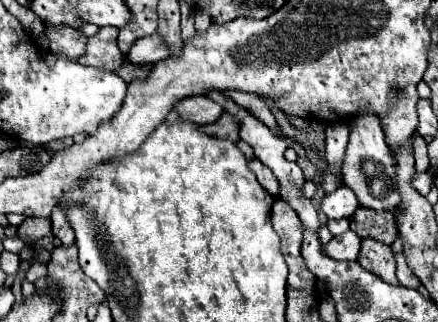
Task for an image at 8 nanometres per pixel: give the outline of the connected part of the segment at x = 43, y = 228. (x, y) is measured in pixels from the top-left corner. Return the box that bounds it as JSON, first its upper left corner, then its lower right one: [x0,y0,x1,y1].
[18,217,51,246]

